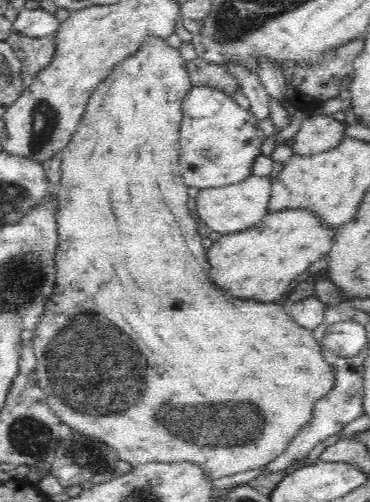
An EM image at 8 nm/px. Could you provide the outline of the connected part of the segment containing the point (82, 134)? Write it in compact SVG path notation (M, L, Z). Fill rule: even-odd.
M148 36L141 42L139 50L126 60L120 61L111 72L108 78L104 78L104 82L100 82L94 94L89 96L90 102L78 126L78 132L62 150L60 166L62 180L57 191L58 205L60 205L57 210L58 282L50 302L46 304L46 312L42 314L42 320L34 336L34 352L38 356L35 371L39 385L48 395L50 408L61 418L61 422L77 433L101 438L118 454L120 461L128 462L133 467L148 462L198 462L198 466L204 466L203 470L212 480L246 472L246 470L259 469L282 455L292 439L309 423L313 418L313 407L317 399L324 398L332 390L336 382L336 373L333 366L324 358L321 344L313 331L298 325L288 314L286 307L279 302L260 304L252 300L242 302L238 298L230 298L226 291L210 280L210 264L206 260L206 248L202 246L202 238L196 227L198 219L191 207L190 190L184 183L179 165L178 146L183 102L188 91L193 87L187 62L180 55L180 51L169 45L166 38ZM150 430L154 432L166 430L168 436L154 438Z

